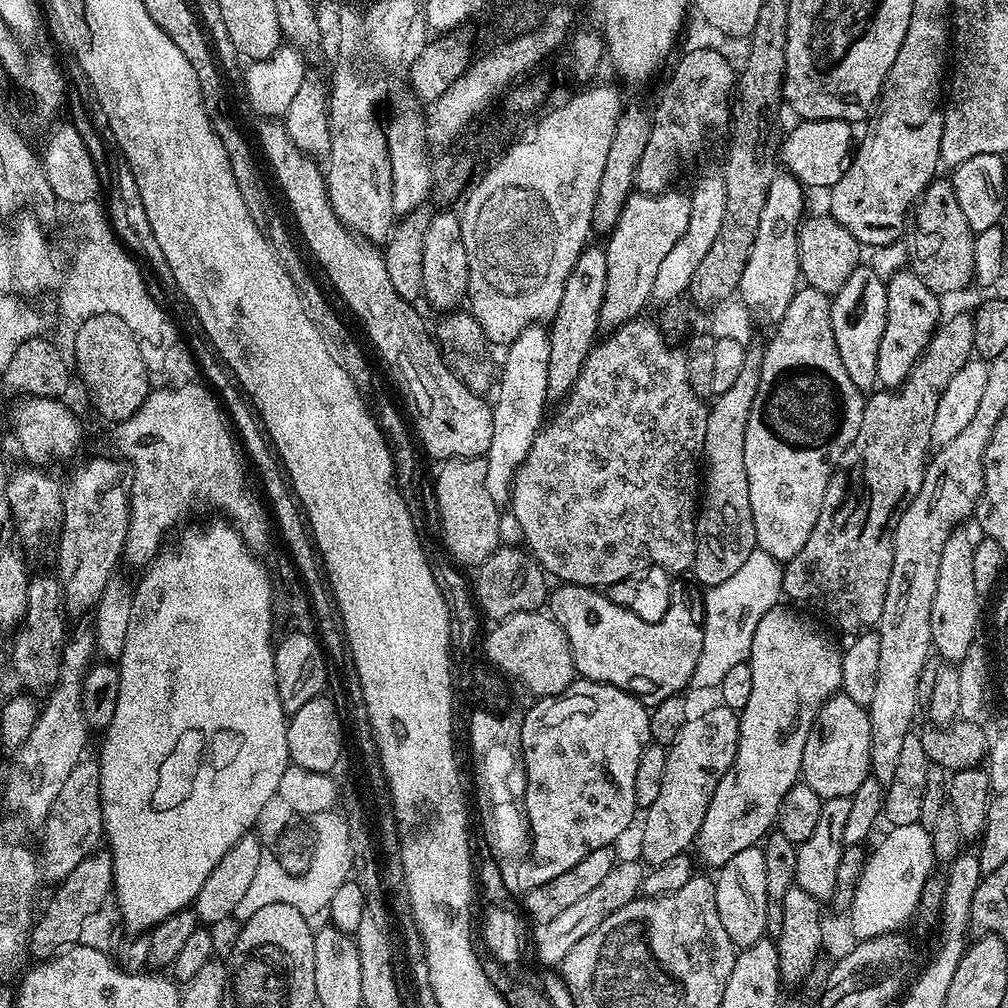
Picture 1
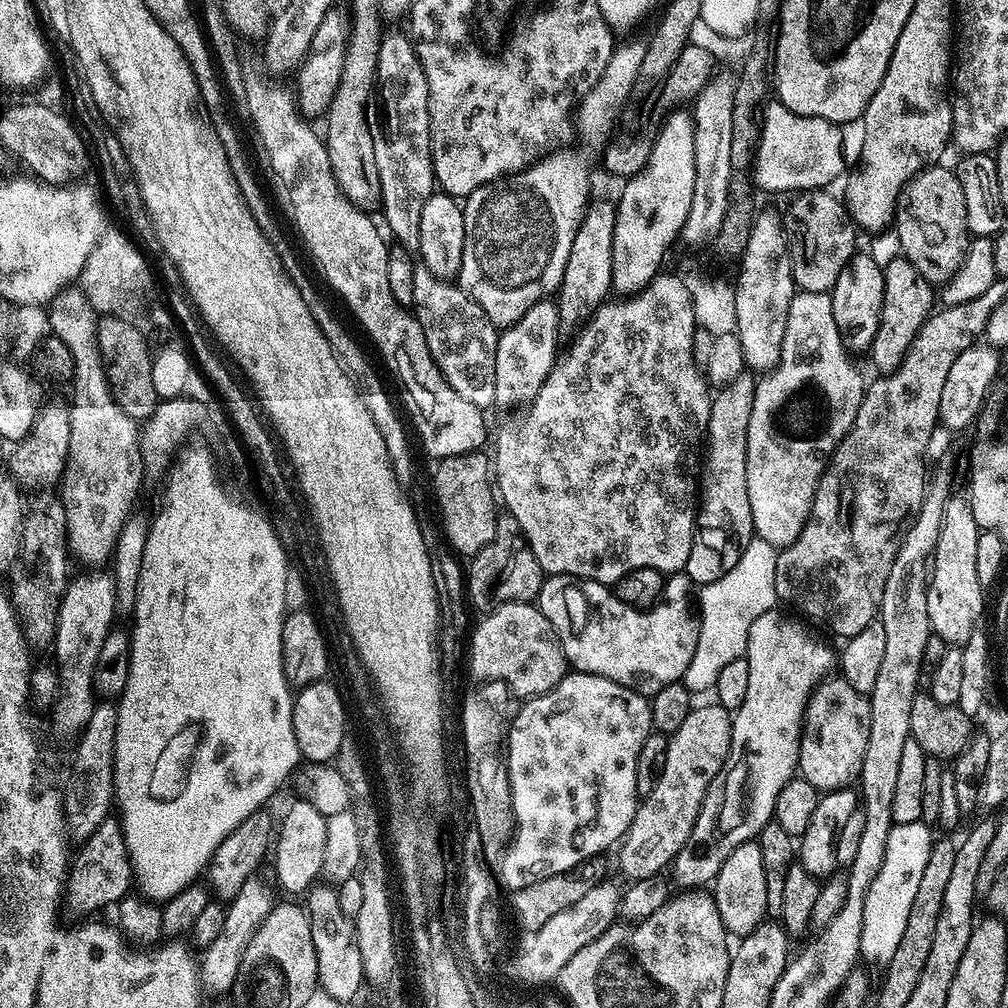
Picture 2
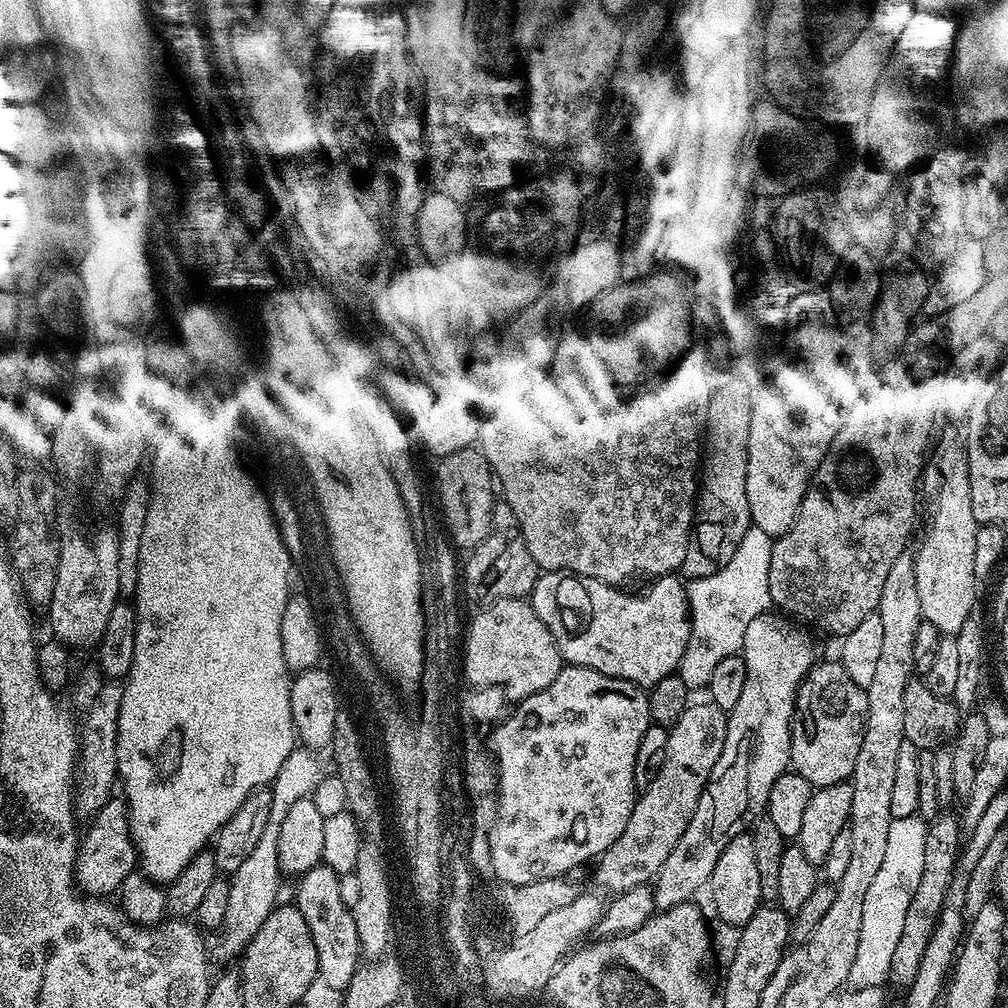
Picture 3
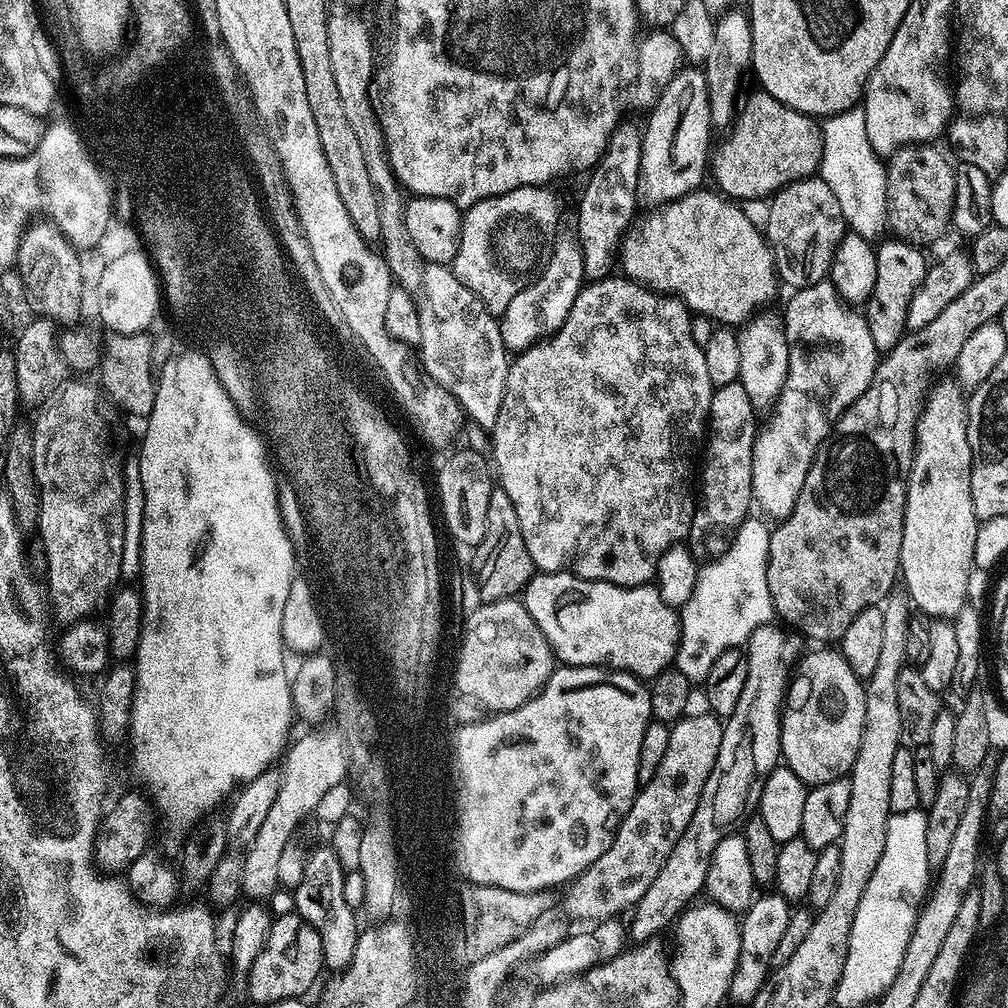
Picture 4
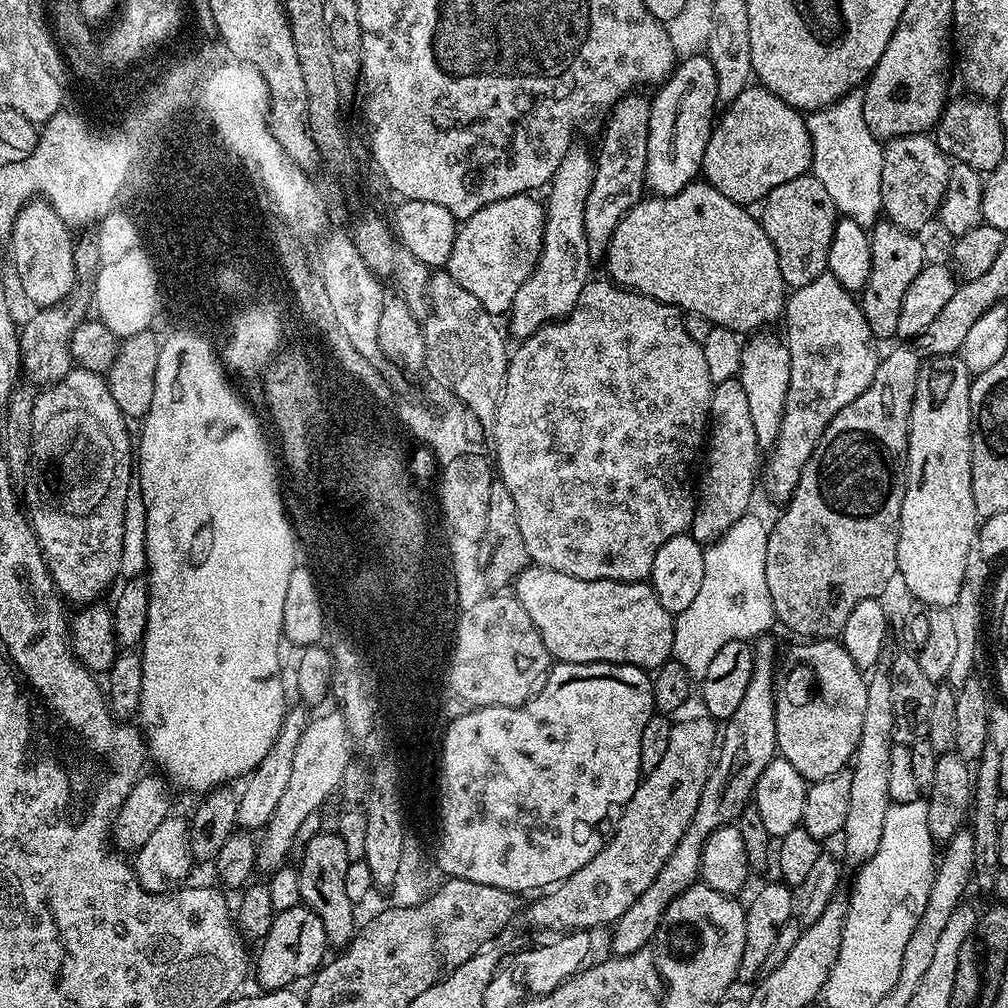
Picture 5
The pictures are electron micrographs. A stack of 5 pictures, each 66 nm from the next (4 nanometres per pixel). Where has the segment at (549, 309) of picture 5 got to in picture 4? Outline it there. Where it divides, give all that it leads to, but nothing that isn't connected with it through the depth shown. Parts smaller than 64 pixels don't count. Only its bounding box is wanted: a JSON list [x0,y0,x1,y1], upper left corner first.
[499,239,584,354]

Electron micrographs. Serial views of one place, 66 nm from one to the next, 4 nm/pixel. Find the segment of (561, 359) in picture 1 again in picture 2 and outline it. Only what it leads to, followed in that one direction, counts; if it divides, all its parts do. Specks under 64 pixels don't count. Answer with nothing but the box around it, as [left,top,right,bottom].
[555,203,615,329]

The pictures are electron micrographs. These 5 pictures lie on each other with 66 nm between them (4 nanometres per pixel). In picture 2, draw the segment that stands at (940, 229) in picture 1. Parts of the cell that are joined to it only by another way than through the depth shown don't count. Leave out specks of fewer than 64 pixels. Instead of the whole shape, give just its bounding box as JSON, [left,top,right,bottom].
[894,167,970,286]

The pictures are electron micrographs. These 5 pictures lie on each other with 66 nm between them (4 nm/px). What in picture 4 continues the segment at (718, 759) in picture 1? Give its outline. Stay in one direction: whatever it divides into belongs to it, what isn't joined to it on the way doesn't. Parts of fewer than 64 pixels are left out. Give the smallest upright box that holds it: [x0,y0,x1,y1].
[571,715,724,922]

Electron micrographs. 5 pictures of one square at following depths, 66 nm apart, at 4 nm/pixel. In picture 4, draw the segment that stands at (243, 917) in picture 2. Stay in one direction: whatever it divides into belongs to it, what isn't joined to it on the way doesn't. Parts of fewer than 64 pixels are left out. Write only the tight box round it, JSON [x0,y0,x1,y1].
[241,730,348,902]

